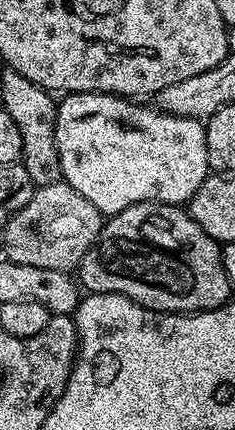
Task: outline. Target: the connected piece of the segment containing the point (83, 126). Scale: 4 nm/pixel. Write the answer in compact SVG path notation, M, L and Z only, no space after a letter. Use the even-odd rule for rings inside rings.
M68 93L58 102L55 111L55 142L57 143L57 155L61 163L62 180L73 191L85 195L93 207L104 215L114 215L125 211L125 207L133 207L142 201L159 201L162 205L186 206L191 200L191 196L201 187L201 183L209 176L209 166L207 163L207 131L202 120L194 117L174 117L171 113L165 113L158 108L146 109L146 104L136 103L126 97L120 97L113 93Z

